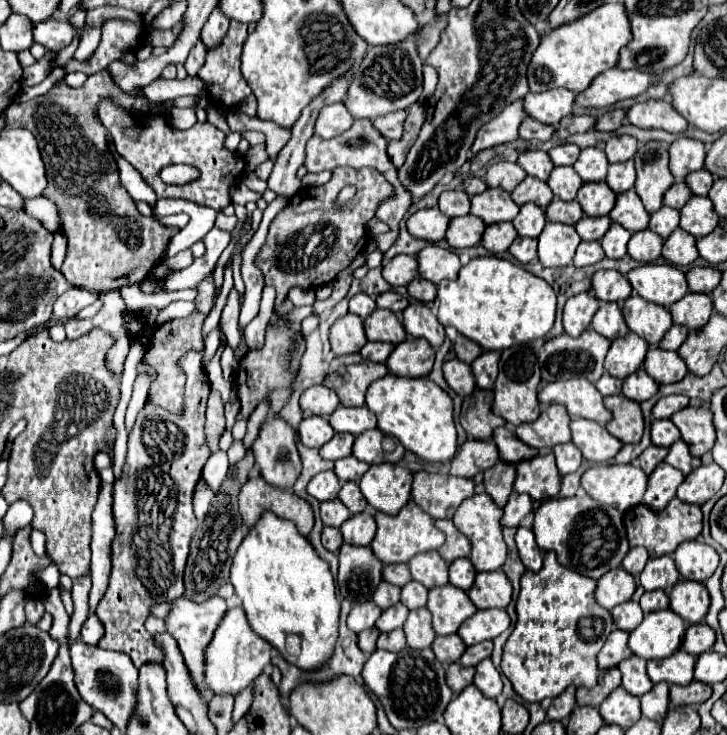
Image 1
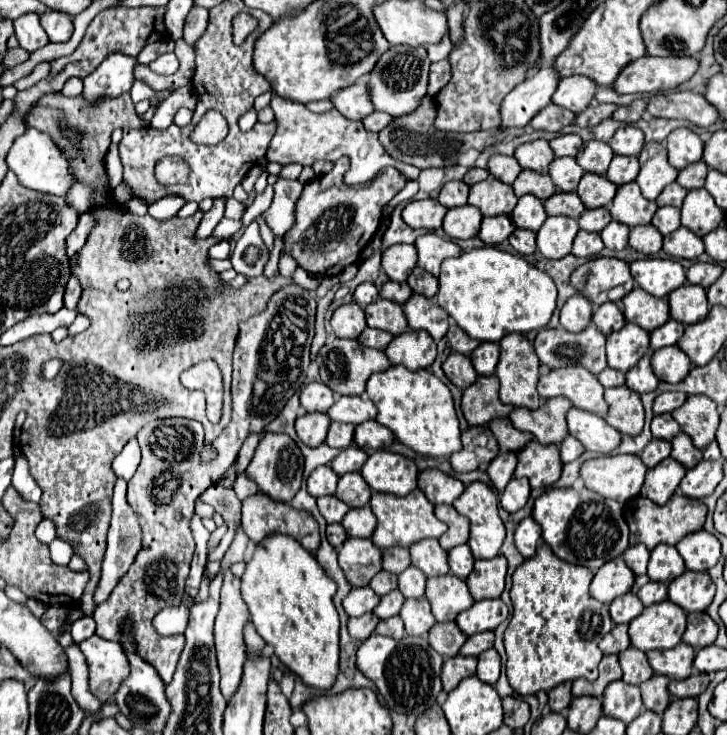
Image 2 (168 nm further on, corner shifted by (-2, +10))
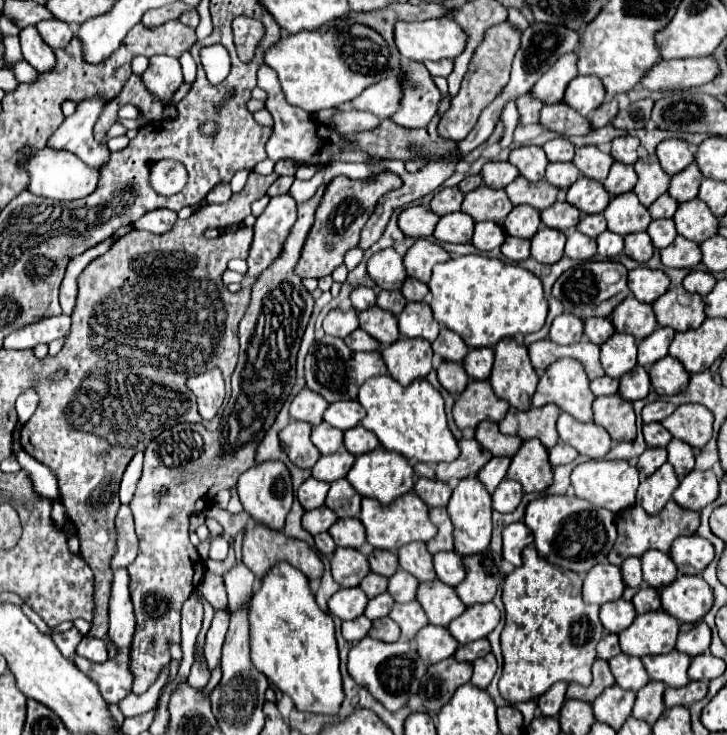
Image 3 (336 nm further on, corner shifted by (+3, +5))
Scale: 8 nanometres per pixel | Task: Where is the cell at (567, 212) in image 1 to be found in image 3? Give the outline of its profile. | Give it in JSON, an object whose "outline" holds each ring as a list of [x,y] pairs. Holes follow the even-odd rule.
{"outline":[[[553,203],[553,207],[541,211],[543,225],[559,231],[567,231],[569,227],[575,227],[579,219],[581,219],[581,211],[569,203]]]}

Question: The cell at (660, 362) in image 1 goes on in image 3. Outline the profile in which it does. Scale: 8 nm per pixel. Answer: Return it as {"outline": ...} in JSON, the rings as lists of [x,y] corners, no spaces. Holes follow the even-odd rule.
{"outline":[[[669,355],[649,367],[649,377],[651,377],[653,389],[659,395],[681,393],[689,385],[689,373],[685,371],[685,367],[681,367],[681,361]]]}

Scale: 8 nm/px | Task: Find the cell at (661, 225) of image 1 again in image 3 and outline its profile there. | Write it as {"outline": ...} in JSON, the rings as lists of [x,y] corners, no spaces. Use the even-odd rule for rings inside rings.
{"outline":[[[657,219],[657,221],[651,221],[647,233],[651,235],[653,245],[655,245],[657,249],[663,249],[663,247],[671,245],[673,239],[677,237],[677,231],[675,231],[675,223],[673,223],[673,219]]]}

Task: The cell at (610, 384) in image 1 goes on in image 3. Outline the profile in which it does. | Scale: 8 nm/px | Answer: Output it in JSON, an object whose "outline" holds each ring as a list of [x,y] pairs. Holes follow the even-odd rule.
{"outline":[[[599,377],[591,381],[591,391],[599,397],[599,395],[615,395],[619,389],[619,379],[613,377]]]}

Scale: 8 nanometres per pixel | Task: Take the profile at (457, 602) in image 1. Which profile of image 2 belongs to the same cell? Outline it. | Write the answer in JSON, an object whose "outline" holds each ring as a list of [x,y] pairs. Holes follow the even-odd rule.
{"outline":[[[452,574],[428,578],[426,598],[430,600],[436,622],[450,622],[462,610],[468,610],[474,604],[466,582],[454,578]]]}

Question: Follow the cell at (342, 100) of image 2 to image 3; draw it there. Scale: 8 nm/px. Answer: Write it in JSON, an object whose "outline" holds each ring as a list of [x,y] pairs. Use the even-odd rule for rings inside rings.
{"outline":[[[385,77],[373,85],[369,85],[357,99],[353,99],[349,105],[359,111],[371,111],[379,119],[387,119],[393,115],[399,107],[401,99],[401,87],[399,77]]]}

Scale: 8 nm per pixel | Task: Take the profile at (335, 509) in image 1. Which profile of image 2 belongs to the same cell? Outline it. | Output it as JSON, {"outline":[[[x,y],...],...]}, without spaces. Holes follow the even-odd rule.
{"outline":[[[322,496],[322,498],[318,498],[318,510],[328,524],[334,524],[334,522],[342,522],[344,514],[350,508],[342,500],[338,500],[336,496]]]}

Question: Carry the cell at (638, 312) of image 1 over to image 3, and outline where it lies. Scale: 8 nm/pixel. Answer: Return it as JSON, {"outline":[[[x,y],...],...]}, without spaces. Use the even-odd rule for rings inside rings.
{"outline":[[[627,297],[625,301],[621,301],[613,309],[611,321],[617,331],[629,333],[637,341],[645,339],[647,335],[651,335],[657,329],[657,321],[655,321],[655,313],[653,313],[651,305],[641,303],[635,297]]]}

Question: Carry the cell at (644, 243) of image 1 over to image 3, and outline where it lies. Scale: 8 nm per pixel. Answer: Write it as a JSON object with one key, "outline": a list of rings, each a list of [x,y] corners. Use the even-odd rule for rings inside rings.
{"outline":[[[643,231],[643,233],[631,233],[625,237],[625,255],[629,255],[631,259],[639,261],[639,263],[645,263],[653,257],[653,243],[651,243],[651,237]]]}

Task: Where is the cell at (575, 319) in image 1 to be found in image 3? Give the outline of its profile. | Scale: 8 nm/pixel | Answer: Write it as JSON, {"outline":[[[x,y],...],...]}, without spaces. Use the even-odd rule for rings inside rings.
{"outline":[[[561,313],[553,319],[549,339],[557,345],[571,345],[577,343],[583,337],[583,321],[577,319],[577,315]]]}

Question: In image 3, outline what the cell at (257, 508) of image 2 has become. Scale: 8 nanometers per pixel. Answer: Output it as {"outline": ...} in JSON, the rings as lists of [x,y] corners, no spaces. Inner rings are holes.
{"outline":[[[249,527],[243,533],[243,563],[257,575],[263,577],[275,563],[289,561],[293,567],[303,571],[309,579],[319,579],[323,575],[323,563],[319,559],[319,553],[307,545],[305,541],[297,541],[283,531],[269,531],[269,527]]]}

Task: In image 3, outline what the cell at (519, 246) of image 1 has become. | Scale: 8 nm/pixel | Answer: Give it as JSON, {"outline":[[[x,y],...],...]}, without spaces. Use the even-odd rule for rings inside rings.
{"outline":[[[507,235],[505,243],[501,245],[501,251],[507,259],[511,261],[523,261],[529,257],[529,241],[527,239],[521,239],[521,237],[511,237]]]}

